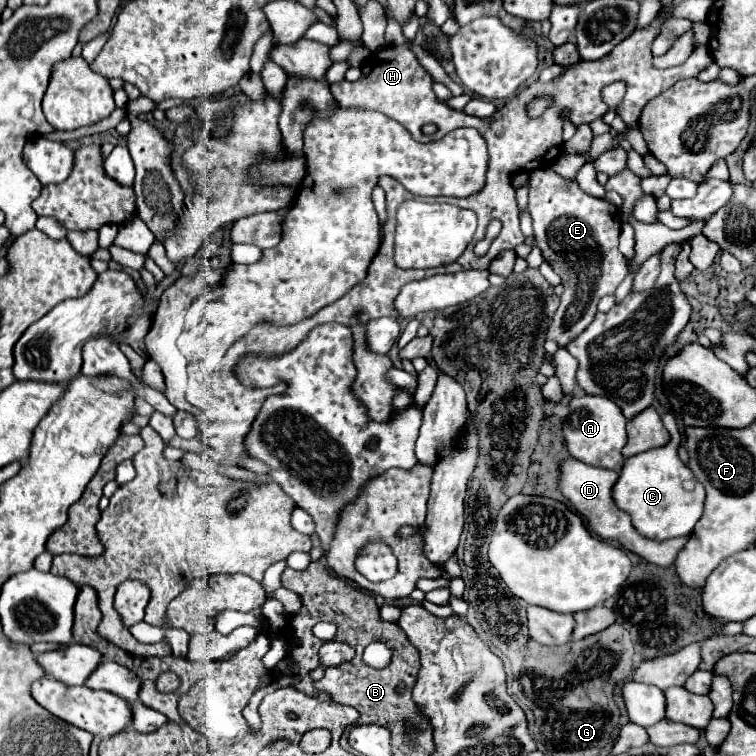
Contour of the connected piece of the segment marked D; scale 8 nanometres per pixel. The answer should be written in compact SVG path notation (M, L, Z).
M569 458L567 462L563 462L563 468L561 468L561 482L559 482L559 488L561 492L565 494L565 498L577 508L577 512L581 516L585 516L585 520L589 522L591 530L603 538L603 540L615 540L619 542L625 550L641 556L643 560L655 564L655 566L661 566L661 568L669 568L673 566L675 558L677 558L677 552L685 546L685 540L687 538L675 538L675 540L667 540L667 542L657 542L657 540L649 540L645 536L641 536L633 524L631 524L631 516L623 510L617 508L613 496L611 496L611 490L615 486L619 478L619 472L615 470L607 470L607 468L595 468L595 466L587 466L575 458Z

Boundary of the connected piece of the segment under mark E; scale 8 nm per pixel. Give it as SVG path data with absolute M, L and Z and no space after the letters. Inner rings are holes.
M547 166L531 172L529 214L533 218L535 244L541 248L543 258L563 278L565 286L561 304L551 320L551 326L545 330L545 340L565 346L591 324L599 300L605 294L613 294L629 272L627 260L617 248L621 212L611 202L581 192L575 180L565 180Z

